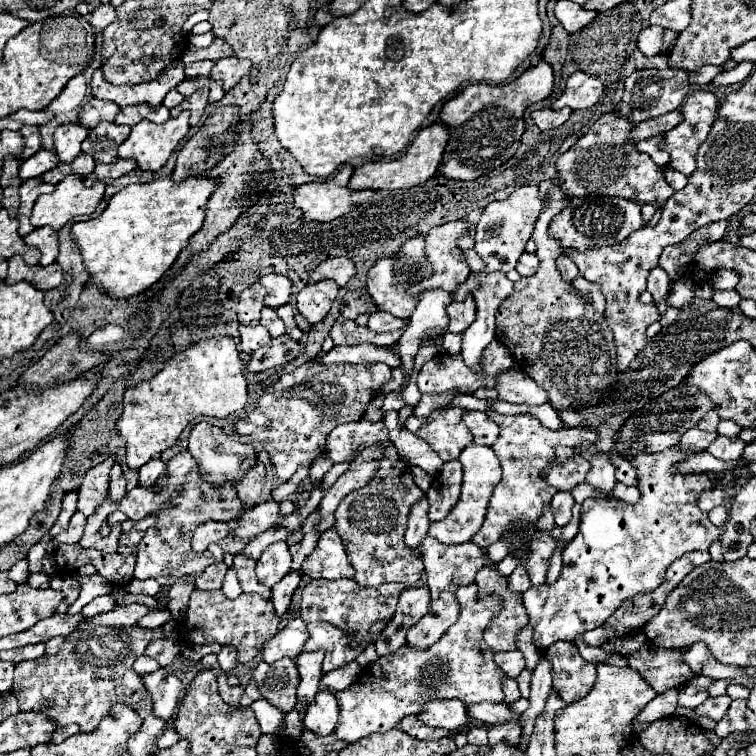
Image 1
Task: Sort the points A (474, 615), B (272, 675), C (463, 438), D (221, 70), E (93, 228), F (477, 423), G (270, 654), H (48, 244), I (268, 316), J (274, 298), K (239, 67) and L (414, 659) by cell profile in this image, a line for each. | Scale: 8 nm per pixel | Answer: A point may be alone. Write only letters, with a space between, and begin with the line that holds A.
A L
B
C
D K
E
F
G
H
I
J

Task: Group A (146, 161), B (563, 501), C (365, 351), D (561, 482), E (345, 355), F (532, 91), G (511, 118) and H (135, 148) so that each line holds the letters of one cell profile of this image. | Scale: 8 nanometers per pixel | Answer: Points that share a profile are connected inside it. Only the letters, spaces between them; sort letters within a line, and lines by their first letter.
A H
B
C E
D
F G

